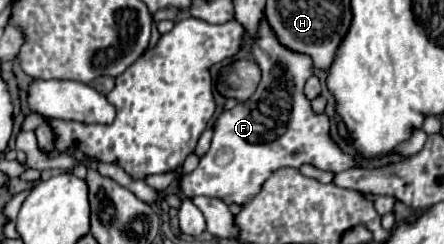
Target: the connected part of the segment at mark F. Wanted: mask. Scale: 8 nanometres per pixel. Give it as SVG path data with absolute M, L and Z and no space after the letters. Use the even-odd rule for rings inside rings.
M267 20L261 24L257 42L251 42L249 34L245 34L243 48L255 56L263 72L259 88L247 102L237 104L217 118L209 152L199 160L199 166L191 174L181 178L183 194L187 198L201 194L219 198L225 204L243 206L259 194L265 180L279 168L299 168L301 164L313 164L335 174L355 168L355 156L347 154L331 138L329 116L325 112L315 114L311 102L303 94L303 86L313 72L311 58L285 50L285 46L273 38Z

